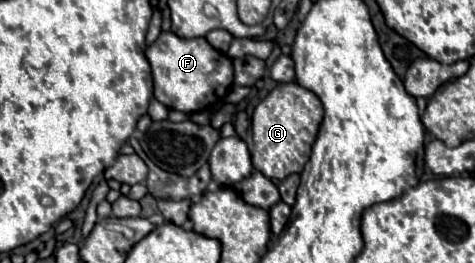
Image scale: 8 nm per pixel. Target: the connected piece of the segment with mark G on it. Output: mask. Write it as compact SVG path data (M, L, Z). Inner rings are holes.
M295 81L279 83L253 111L253 167L269 179L285 179L291 173L301 173L309 161L321 119L323 105L315 93Z

